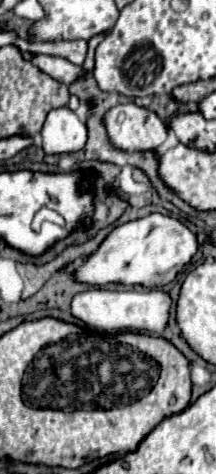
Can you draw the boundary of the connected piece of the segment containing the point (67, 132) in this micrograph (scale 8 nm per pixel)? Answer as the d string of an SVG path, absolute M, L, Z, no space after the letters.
M68 107L52 109L42 127L44 151L50 155L74 153L86 145L86 125Z

